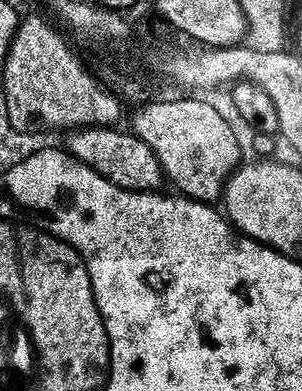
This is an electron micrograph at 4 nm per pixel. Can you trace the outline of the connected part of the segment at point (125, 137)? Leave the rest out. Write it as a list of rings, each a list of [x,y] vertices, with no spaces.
[[[93,125],[87,129],[76,129],[67,136],[69,156],[83,163],[87,163],[99,175],[105,175],[114,185],[123,191],[147,191],[156,193],[165,186],[166,176],[154,149],[146,145],[136,135],[124,131],[111,131],[108,127]]]

